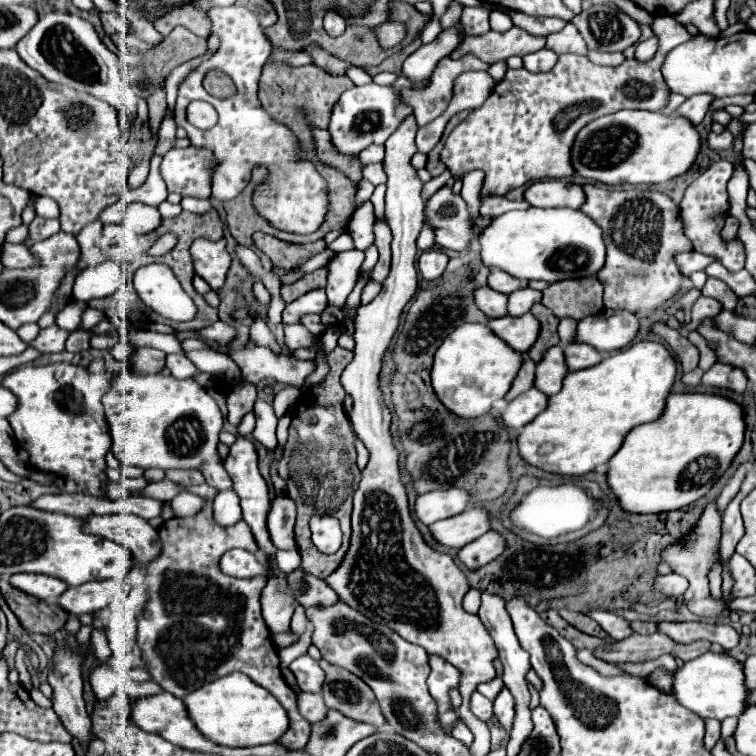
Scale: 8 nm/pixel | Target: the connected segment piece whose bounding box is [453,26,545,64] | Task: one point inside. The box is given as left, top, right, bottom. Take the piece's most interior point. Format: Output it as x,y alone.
495,46

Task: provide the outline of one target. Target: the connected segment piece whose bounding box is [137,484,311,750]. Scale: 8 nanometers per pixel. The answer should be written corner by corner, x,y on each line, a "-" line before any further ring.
209,484
185,486
185,492
207,498
207,506
191,518
163,522
159,528
161,552
143,566
151,608
143,608
143,618
137,620
137,642
147,672
163,690
179,698
211,680
245,672
253,682
267,688
287,710
289,728
277,744
287,750
301,750
309,740
311,724
297,712
297,694
281,676
279,656
261,616
261,592
267,578
233,578
219,568
221,554
231,548
257,552
253,534
245,522
229,528
213,522
211,502
217,490
209,488

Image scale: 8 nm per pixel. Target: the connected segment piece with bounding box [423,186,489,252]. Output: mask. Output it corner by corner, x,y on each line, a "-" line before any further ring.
449,186
437,190
425,202
425,224
429,224
435,232
435,246
445,250
467,250
469,242
481,234
481,228
489,222
489,218
477,218
477,224
469,222
467,204
459,194
455,194

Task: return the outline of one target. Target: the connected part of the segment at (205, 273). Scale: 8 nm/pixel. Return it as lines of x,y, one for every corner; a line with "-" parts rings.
197,238
191,246
191,256
195,262
195,272
209,282
213,290
223,286
225,272
231,264
231,256
226,249
227,242
224,238
211,242
205,238

